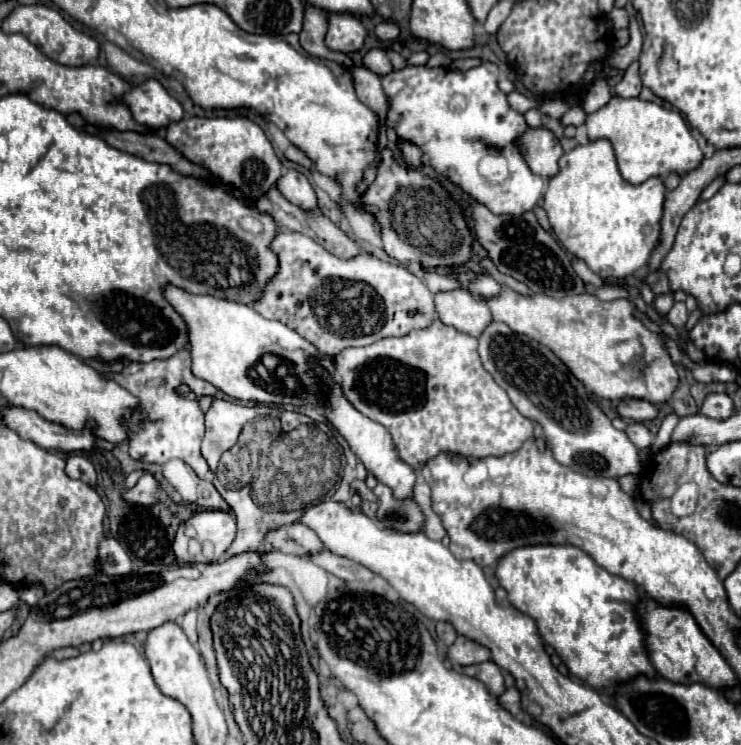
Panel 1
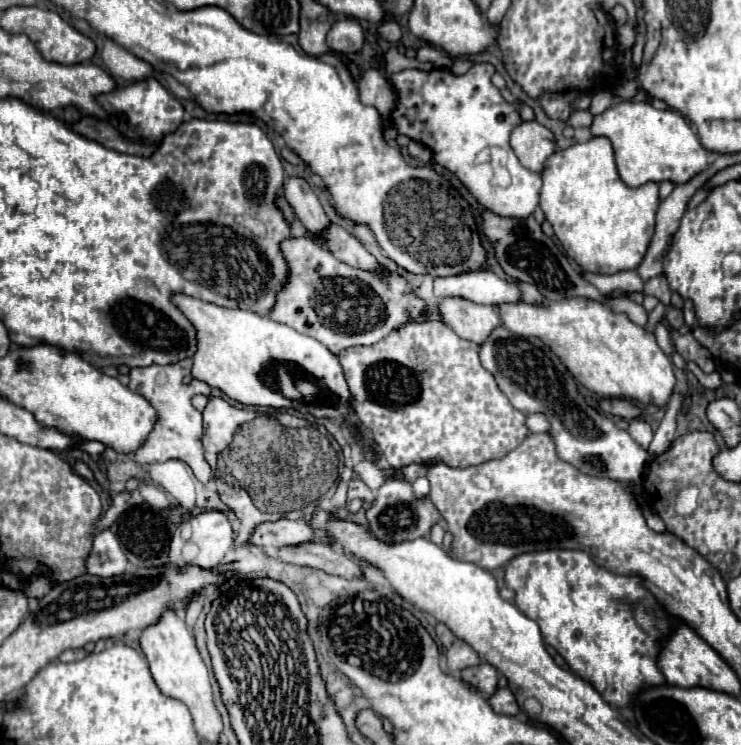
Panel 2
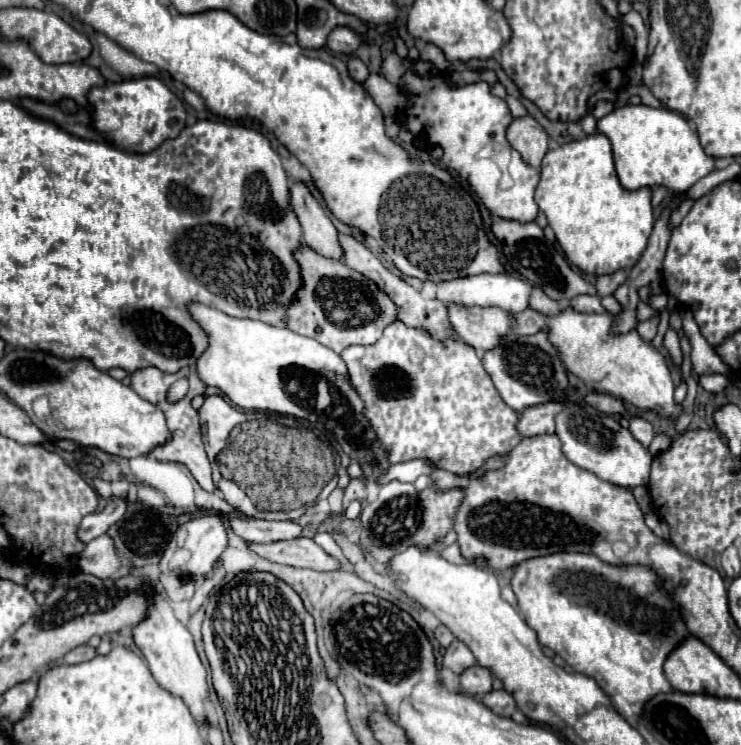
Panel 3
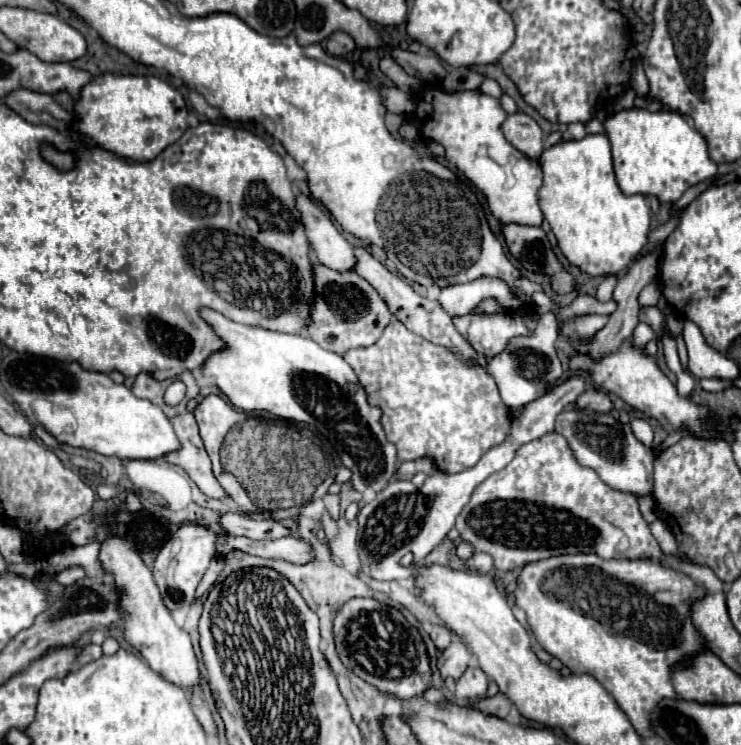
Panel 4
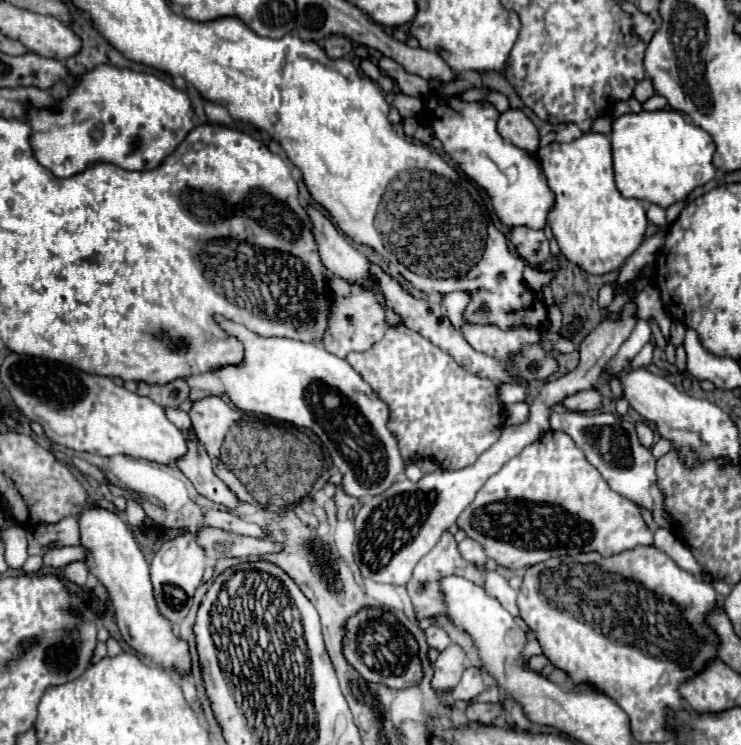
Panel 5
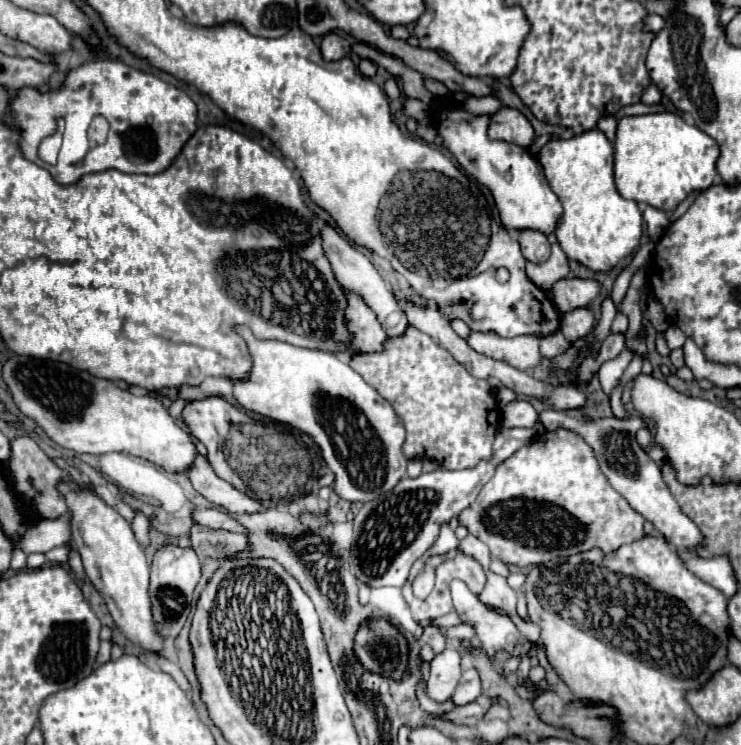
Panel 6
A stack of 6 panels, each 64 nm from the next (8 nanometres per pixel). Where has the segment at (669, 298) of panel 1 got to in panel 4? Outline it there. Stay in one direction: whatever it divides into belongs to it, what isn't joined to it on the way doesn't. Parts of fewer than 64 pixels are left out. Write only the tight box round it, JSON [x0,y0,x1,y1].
[632,324,654,348]

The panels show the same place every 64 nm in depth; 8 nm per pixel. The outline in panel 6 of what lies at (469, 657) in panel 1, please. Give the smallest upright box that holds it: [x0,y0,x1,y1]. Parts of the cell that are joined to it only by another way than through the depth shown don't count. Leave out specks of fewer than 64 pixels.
[426,646,462,702]

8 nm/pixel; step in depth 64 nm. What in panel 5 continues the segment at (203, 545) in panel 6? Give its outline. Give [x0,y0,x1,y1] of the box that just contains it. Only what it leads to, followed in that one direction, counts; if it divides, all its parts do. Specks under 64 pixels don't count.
[198,528,282,560]

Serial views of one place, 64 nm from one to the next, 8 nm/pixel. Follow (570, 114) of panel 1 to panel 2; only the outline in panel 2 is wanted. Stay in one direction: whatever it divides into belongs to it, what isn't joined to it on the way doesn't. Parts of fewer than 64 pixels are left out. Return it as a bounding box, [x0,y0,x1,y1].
[568,110,592,128]

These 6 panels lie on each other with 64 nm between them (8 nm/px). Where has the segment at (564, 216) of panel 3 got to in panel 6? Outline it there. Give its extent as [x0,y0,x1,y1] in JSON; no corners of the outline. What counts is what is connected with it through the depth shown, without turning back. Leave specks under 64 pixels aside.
[538,130,642,272]

